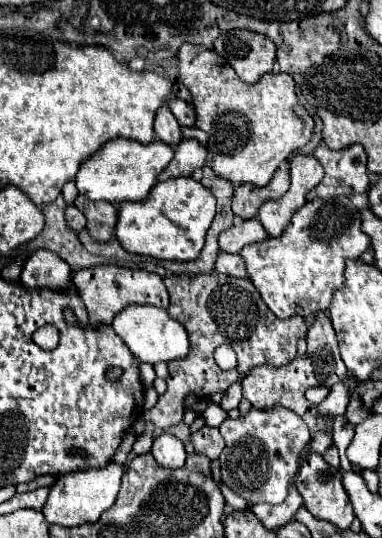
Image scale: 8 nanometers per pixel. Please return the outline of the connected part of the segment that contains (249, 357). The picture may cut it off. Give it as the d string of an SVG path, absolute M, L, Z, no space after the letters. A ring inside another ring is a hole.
M209 272L169 276L163 278L163 284L171 300L167 312L173 320L185 326L191 342L191 352L187 360L169 362L167 392L159 396L153 408L143 410L141 414L143 422L153 422L157 430L169 430L171 426L177 426L181 422L185 400L191 394L197 394L199 398L211 398L217 392L225 392L237 380L243 380L255 366L287 366L295 358L297 342L307 336L305 318L299 314L285 320L277 318L267 308L251 280L239 280L221 272ZM221 344L229 344L237 352L237 368L221 370L215 364L213 352Z

